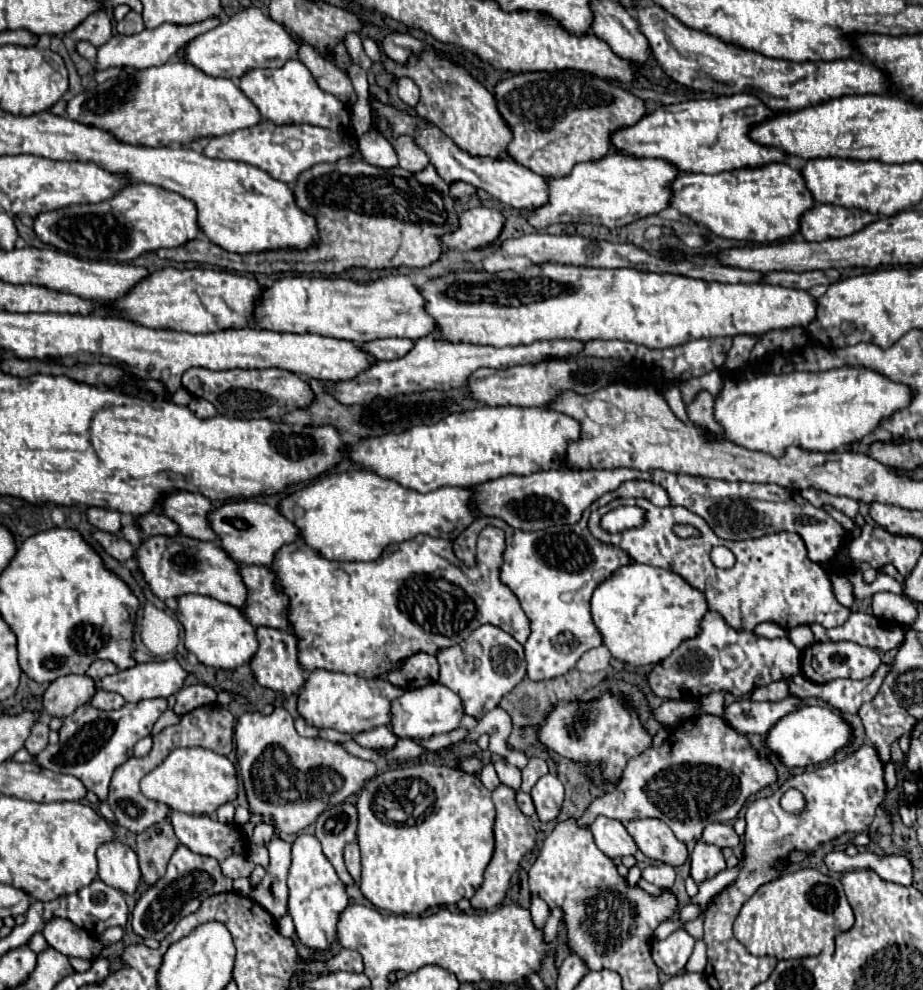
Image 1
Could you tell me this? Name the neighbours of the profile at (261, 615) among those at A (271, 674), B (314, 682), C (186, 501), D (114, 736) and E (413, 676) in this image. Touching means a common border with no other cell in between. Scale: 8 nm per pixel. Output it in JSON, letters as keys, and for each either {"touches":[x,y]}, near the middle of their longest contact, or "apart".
{"A":{"touches":[272,627]},"B":"apart","C":"apart","D":"apart","E":"apart"}

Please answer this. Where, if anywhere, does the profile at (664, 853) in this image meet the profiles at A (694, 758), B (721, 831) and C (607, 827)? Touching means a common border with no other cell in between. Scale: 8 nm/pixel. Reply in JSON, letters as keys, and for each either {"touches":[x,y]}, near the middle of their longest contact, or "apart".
{"A":{"touches":[662,821]},"B":"apart","C":{"touches":[630,835]}}

